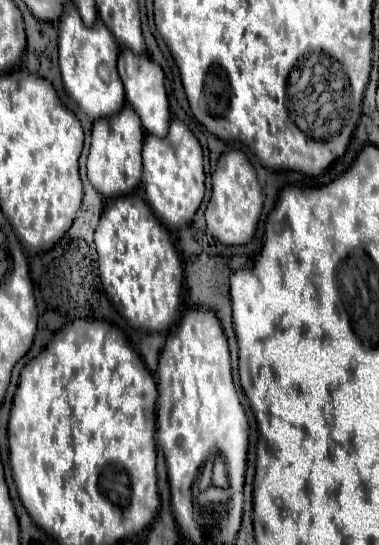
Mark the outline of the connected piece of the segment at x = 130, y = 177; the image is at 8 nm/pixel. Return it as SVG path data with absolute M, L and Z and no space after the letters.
M125 106L117 116L109 120L95 120L91 132L91 148L87 158L87 176L93 188L103 198L125 196L135 190L141 180L141 148L143 148L143 132L141 120L137 120L137 112Z

